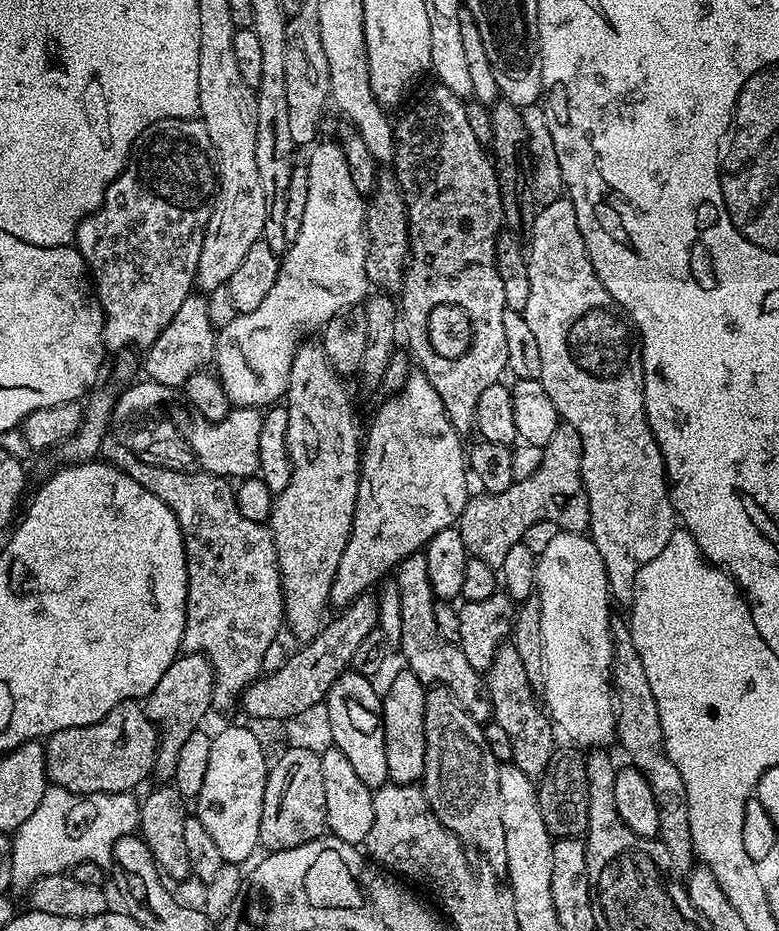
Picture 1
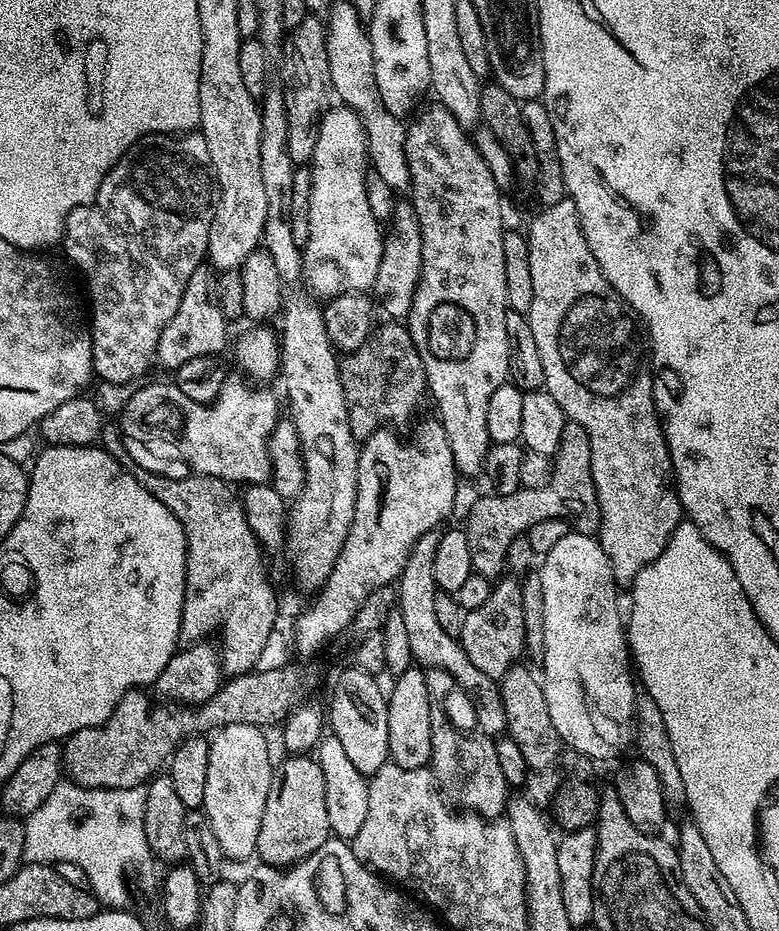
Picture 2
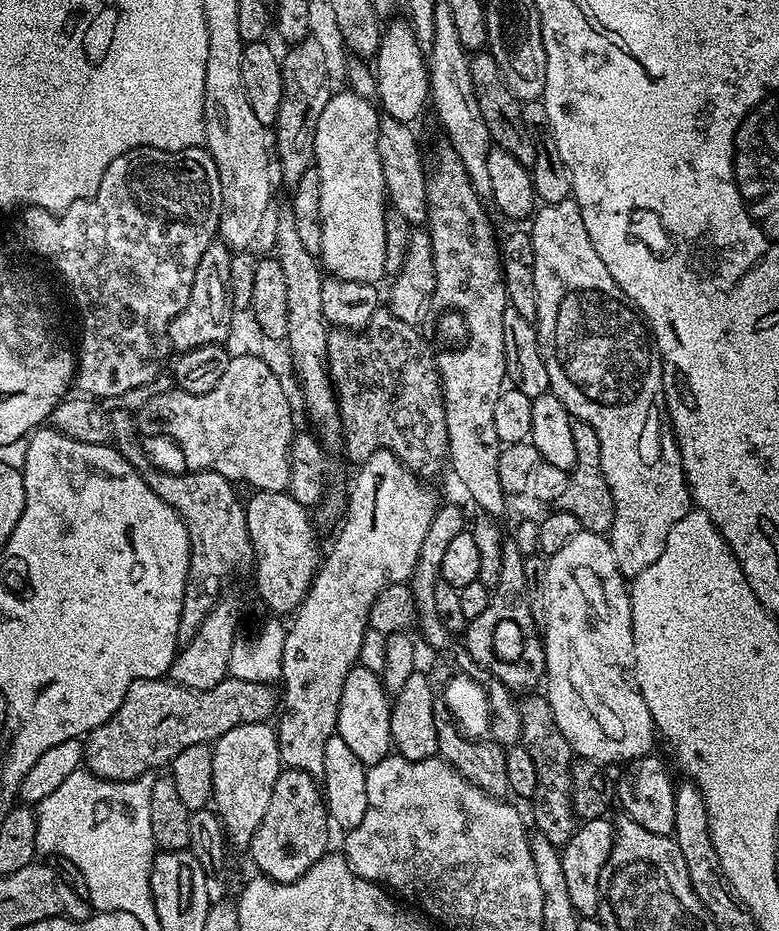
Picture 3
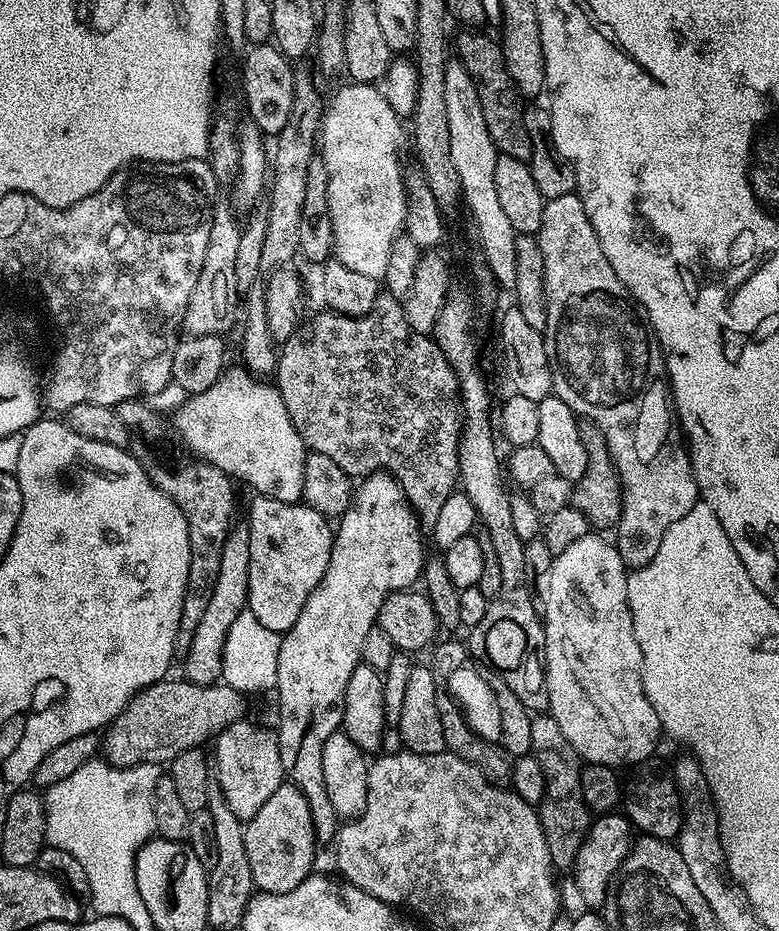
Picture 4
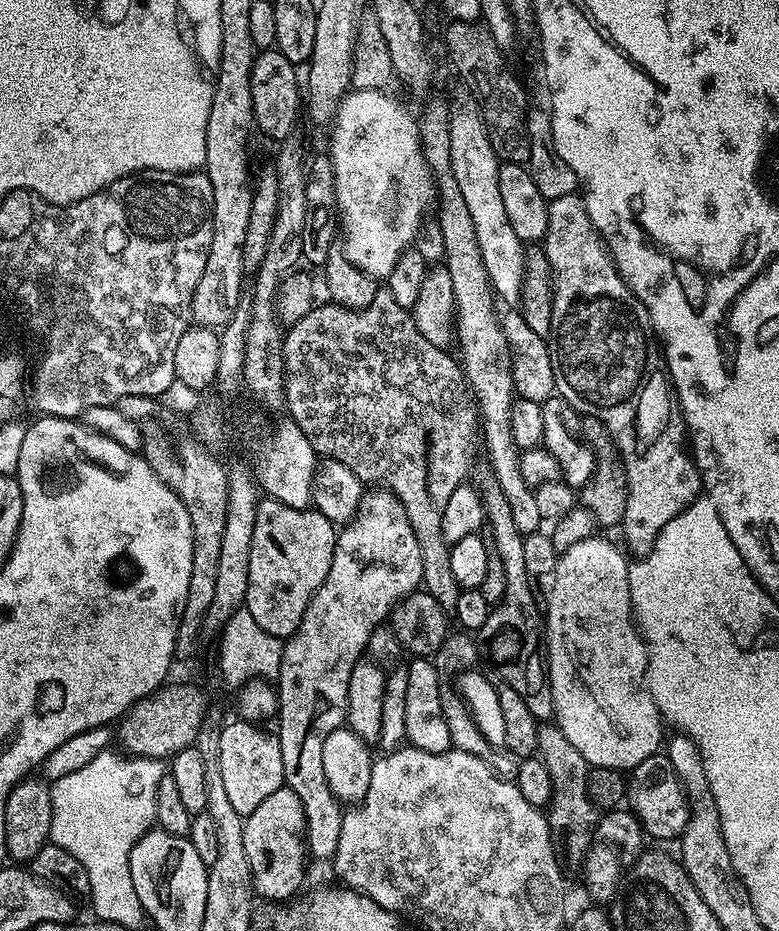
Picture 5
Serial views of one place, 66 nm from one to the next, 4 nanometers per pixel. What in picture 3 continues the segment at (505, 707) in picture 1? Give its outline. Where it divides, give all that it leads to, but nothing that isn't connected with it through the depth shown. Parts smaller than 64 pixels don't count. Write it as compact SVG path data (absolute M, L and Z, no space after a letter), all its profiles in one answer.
M536 694L525 695L519 701L522 716L520 744L529 752L537 775L537 785L530 799L532 805L530 824L533 829L536 827L535 831L539 836L546 838L546 842L550 842L559 850L566 842L570 842L578 827L578 817L572 805L574 753L570 742L566 742L566 738L558 730L558 722L554 722L554 714L550 710L547 699L543 695L532 695Z

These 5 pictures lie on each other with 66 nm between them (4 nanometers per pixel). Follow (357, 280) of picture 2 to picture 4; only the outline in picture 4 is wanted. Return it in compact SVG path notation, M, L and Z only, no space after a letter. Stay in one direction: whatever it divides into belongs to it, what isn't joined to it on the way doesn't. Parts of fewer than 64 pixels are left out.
M344 82L344 85L332 96L332 101L327 101L326 111L322 116L320 135L318 137L318 152L326 162L326 170L330 174L330 218L334 226L334 252L342 262L342 266L350 266L350 270L358 270L358 274L366 274L366 278L383 281L386 266L390 263L390 250L394 242L405 231L405 220L409 206L410 192L404 189L404 172L400 169L400 147L406 144L406 124L401 116L390 110L390 102L384 97L379 87L371 84L353 84Z

